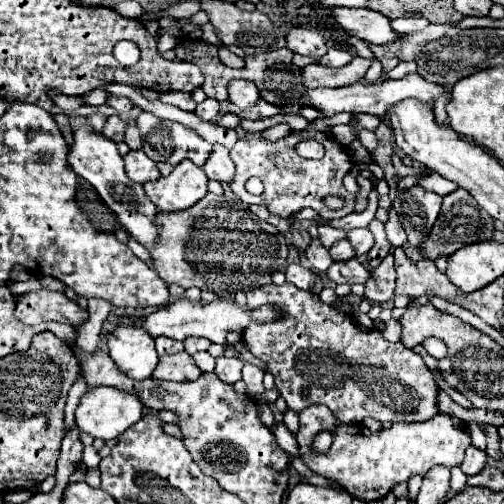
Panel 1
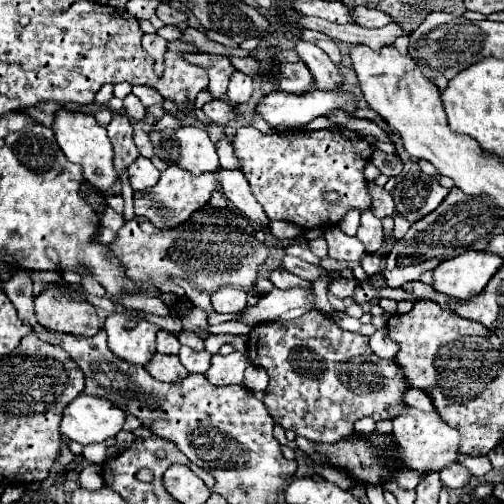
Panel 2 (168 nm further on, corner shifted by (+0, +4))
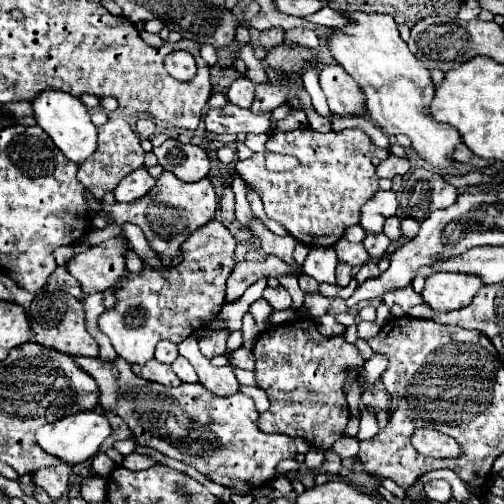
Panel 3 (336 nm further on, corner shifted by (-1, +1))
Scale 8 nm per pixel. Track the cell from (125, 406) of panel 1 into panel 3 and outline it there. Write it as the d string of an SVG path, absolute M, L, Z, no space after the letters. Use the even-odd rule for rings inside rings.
M82 410L82 414L70 414L66 418L60 418L52 424L42 426L36 432L38 444L46 452L62 458L68 464L78 464L78 462L84 462L88 458L94 458L98 454L100 444L110 436L112 436L112 426L110 426L108 418L98 410Z

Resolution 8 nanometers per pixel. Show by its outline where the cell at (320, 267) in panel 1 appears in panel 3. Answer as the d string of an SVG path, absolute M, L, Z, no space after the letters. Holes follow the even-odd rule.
M340 262L336 266L336 284L338 286L346 286L350 282L350 278L352 278L352 268L348 264L342 264Z

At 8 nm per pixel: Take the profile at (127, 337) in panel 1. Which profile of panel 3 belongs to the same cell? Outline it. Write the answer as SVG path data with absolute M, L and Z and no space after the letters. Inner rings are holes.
M214 218L200 226L190 240L186 240L184 260L176 268L156 272L146 266L142 274L128 274L118 284L116 308L106 310L98 318L100 330L112 340L116 354L130 364L142 366L154 358L154 348L160 340L166 338L174 344L180 344L202 324L210 322L224 304L226 278L236 266L234 250L236 238L230 234L224 222Z

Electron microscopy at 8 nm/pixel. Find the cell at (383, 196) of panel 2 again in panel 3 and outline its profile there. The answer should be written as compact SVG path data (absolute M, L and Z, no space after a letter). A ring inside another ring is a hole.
M390 216L386 218L384 222L384 234L390 238L390 240L398 240L402 234L400 234L400 218L398 216Z

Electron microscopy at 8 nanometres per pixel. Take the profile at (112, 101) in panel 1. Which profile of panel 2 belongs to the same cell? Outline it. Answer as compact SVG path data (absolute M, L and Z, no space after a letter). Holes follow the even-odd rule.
M131 93L131 95L127 95L125 99L123 99L123 113L129 117L129 119L133 119L133 121L143 121L145 119L145 115L147 115L147 111L145 111L145 107L143 107L143 103Z

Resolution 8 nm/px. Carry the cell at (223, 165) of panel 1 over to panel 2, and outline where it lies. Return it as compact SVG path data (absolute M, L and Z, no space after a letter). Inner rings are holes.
M221 169L215 175L221 183L223 195L233 203L235 211L241 213L245 219L249 219L255 229L267 229L269 219L267 219L263 207L253 197L245 175L241 171L227 171L227 169Z

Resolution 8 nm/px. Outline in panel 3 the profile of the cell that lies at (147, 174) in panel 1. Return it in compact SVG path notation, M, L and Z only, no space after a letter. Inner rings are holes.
M142 166L142 168L134 170L134 174L128 174L126 178L122 178L122 182L114 190L114 198L116 198L116 202L138 200L138 198L142 198L154 186L154 182L156 180Z

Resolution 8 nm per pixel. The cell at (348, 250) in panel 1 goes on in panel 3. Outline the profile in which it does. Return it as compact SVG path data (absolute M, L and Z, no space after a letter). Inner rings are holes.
M340 238L332 248L336 250L338 260L346 262L350 266L362 266L370 260L370 256L368 256L368 252L364 250L362 244L354 244L354 242L348 242L344 238Z

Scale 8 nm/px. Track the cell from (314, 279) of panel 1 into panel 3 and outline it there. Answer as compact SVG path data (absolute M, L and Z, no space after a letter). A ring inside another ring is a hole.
M266 286L266 290L264 290L262 298L264 298L264 300L268 300L268 302L270 302L270 306L272 306L272 308L276 308L276 310L284 310L284 308L290 308L290 306L292 306L292 298L290 298L288 290L286 290L286 288L282 288L282 286L276 286L276 288Z

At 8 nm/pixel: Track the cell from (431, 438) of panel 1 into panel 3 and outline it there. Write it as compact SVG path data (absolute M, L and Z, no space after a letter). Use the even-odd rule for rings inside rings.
M422 426L414 430L412 446L418 450L418 454L430 456L430 458L452 458L460 454L460 446L454 438L430 426Z

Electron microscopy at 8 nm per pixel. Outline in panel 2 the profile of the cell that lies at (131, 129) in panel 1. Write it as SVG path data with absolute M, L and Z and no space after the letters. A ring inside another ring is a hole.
M141 129L135 131L135 145L137 145L137 149L139 149L139 153L141 153L143 157L147 157L147 159L153 157L153 147L151 147L149 135L147 135L145 131L141 131Z

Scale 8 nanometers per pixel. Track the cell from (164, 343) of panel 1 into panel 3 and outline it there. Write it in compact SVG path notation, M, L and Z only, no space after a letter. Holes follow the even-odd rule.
M162 340L158 342L156 346L156 356L154 356L158 362L164 362L164 364L172 364L176 358L178 358L178 348L176 344L172 344L170 340Z

